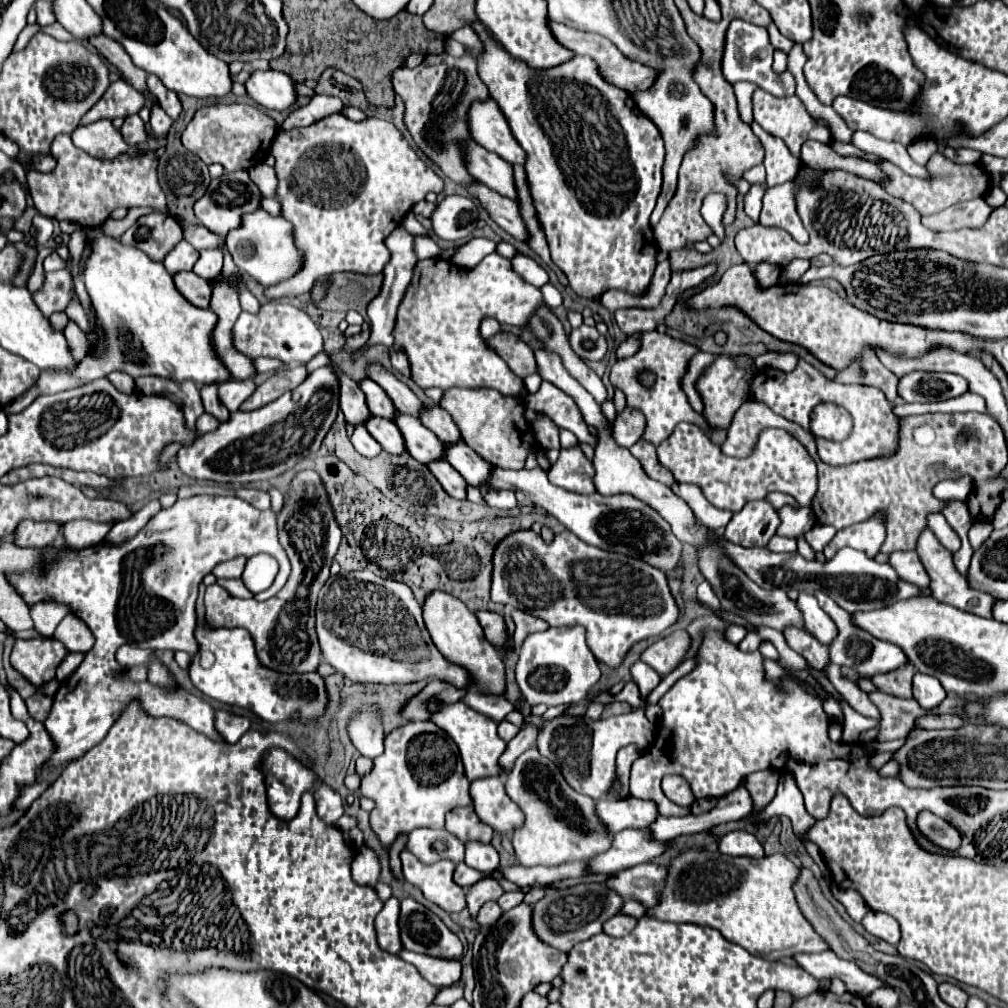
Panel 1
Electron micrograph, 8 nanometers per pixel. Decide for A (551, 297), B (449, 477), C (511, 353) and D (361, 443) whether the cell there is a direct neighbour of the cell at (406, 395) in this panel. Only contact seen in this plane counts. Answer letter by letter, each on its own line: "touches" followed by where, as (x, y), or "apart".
A: apart
B: apart
C: apart
D: apart

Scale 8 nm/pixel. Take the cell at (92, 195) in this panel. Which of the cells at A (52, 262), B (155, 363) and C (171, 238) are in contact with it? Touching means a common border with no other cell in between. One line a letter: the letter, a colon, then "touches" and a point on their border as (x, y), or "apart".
A: apart
B: touches (92, 227)
C: touches (164, 213)

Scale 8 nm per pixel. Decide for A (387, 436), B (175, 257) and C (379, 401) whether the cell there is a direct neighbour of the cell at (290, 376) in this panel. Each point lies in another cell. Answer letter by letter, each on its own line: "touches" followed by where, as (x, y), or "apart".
A: apart
B: apart
C: apart

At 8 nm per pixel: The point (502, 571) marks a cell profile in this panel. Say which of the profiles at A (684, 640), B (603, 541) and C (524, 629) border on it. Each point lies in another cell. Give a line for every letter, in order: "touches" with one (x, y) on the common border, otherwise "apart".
A: touches (663, 634)
B: touches (614, 551)
C: touches (532, 615)

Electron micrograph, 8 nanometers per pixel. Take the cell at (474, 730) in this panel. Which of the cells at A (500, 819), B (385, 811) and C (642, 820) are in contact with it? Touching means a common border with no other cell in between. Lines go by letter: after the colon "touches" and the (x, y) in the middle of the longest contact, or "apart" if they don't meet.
A: touches (486, 777)
B: touches (448, 734)
C: apart

